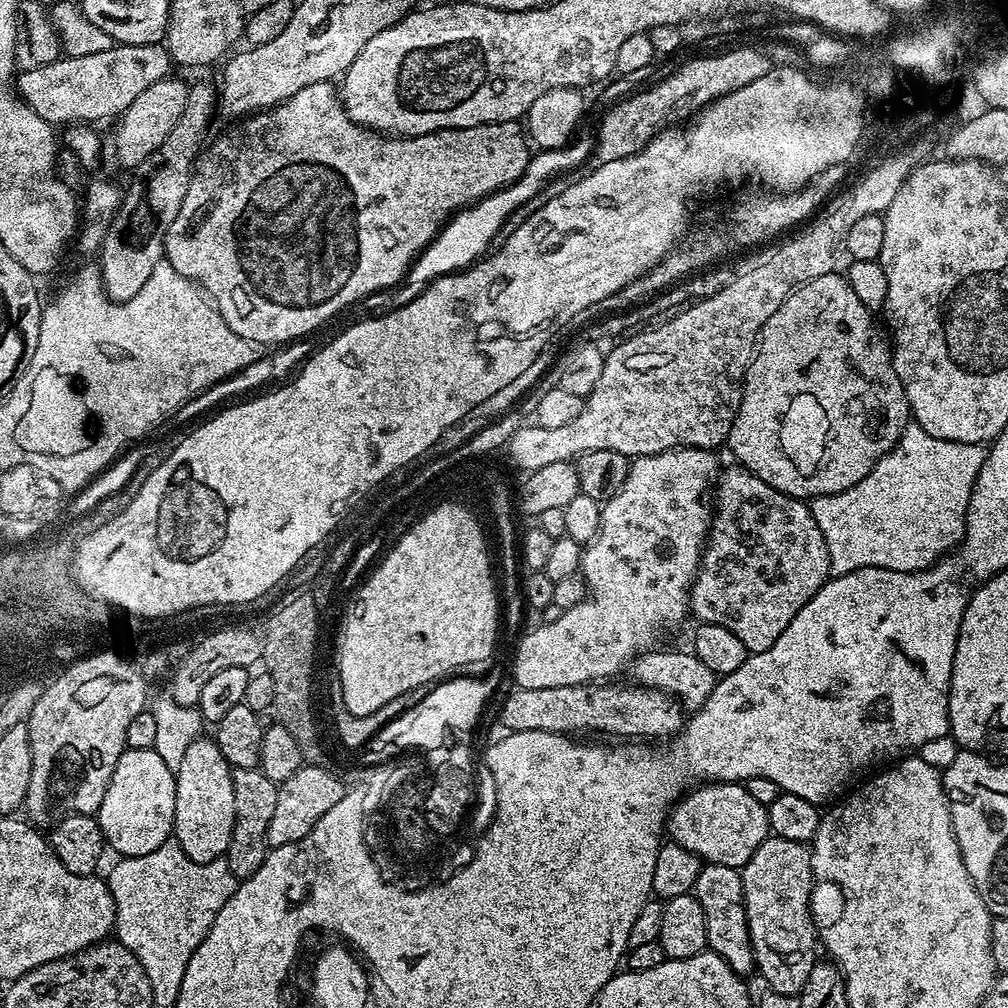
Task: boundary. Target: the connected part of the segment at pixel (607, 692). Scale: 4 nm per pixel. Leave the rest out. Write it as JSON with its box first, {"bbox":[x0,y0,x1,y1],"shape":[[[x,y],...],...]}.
{"bbox":[498,682,686,736],"shape":[[[589,682],[586,684],[575,684],[574,686],[560,686],[560,687],[547,687],[545,689],[529,689],[529,688],[517,688],[511,689],[511,693],[505,698],[501,708],[500,712],[498,714],[498,718],[501,722],[501,724],[505,727],[504,730],[508,732],[525,732],[526,730],[538,730],[542,729],[544,732],[559,732],[561,734],[580,734],[576,732],[605,732],[608,736],[660,736],[663,733],[666,734],[666,736],[675,734],[680,731],[681,728],[684,726],[684,722],[686,719],[686,713],[683,708],[680,706],[679,700],[676,699],[674,696],[668,696],[664,692],[659,692],[656,688],[644,688],[640,684],[637,684],[635,682],[627,682],[628,684],[612,684],[616,682]]]}

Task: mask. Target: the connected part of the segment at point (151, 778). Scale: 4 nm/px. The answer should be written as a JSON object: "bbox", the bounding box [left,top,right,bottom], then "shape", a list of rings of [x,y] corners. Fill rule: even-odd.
{"bbox":[95,747,176,857],"shape":[[[125,747],[124,753],[120,755],[118,758],[118,762],[114,766],[114,772],[112,777],[110,778],[110,782],[106,786],[106,792],[104,797],[102,798],[102,802],[100,803],[100,808],[95,812],[95,817],[97,822],[100,824],[100,829],[102,830],[102,834],[104,835],[105,845],[109,849],[112,848],[117,853],[115,854],[117,857],[126,857],[126,856],[136,856],[136,855],[144,855],[148,854],[152,850],[157,850],[158,846],[162,846],[164,842],[167,840],[173,839],[174,833],[172,831],[172,827],[174,826],[174,802],[176,801],[176,774],[175,771],[166,764],[159,757],[158,753],[154,748],[130,748]]]}

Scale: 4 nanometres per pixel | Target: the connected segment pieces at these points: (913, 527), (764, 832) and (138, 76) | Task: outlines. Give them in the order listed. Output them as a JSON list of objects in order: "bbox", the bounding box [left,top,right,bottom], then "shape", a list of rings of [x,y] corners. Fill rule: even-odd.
[{"bbox":[810,422,986,575],"shape":[[[909,422],[902,430],[898,442],[892,450],[886,453],[880,461],[854,486],[842,490],[838,494],[829,496],[817,496],[811,501],[810,507],[814,514],[814,522],[818,522],[818,530],[822,530],[822,538],[826,538],[826,550],[830,554],[830,569],[835,575],[850,574],[854,570],[863,568],[885,568],[886,570],[898,570],[899,572],[921,572],[929,568],[931,564],[948,555],[956,545],[964,539],[964,527],[966,526],[966,514],[970,506],[970,494],[974,490],[974,482],[978,478],[978,470],[982,470],[986,448],[983,444],[963,444],[962,442],[946,442],[942,438],[934,438],[934,434],[926,434],[922,426],[915,422]]]},{"bbox":[666,782,770,869],"shape":[[[708,782],[689,791],[671,809],[666,828],[675,843],[682,845],[686,850],[695,852],[701,861],[738,869],[743,869],[744,864],[750,862],[758,846],[762,846],[762,842],[770,835],[767,807],[762,802],[757,802],[748,793],[747,787],[740,782]]]},{"bbox":[14,43,174,126],"shape":[[[163,43],[134,46],[117,44],[85,56],[61,55],[59,60],[25,68],[15,77],[14,88],[21,100],[47,124],[67,126],[73,122],[97,122],[119,118],[154,82],[169,79],[174,65]]]}]

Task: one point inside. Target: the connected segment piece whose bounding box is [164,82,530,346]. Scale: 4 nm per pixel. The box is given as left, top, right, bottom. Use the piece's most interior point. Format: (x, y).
(299, 211)

